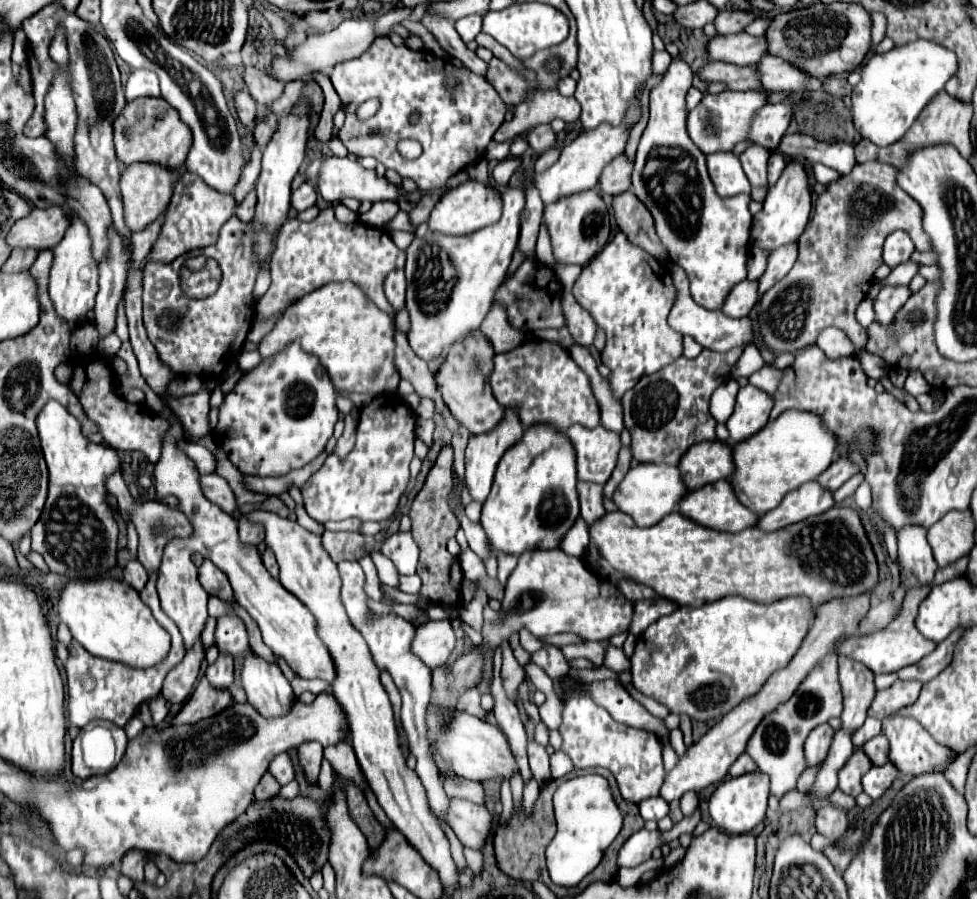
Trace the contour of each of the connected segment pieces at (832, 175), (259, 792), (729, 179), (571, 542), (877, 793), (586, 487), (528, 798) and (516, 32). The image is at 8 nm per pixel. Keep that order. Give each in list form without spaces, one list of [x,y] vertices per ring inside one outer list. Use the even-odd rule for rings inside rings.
[[[815,163],[813,165],[813,173],[815,173],[815,179],[819,181],[819,183],[831,183],[831,181],[837,181],[841,175],[837,173],[837,171],[833,171],[833,169],[829,169],[829,167],[825,167],[825,165],[821,165],[821,163]]]
[[[267,773],[263,779],[261,779],[261,783],[259,783],[254,790],[254,798],[257,801],[265,801],[265,799],[271,799],[273,795],[277,795],[277,791],[279,791],[279,783]]]
[[[733,153],[707,155],[707,167],[709,167],[711,181],[721,197],[751,193],[751,185],[747,181],[747,175],[743,173],[737,155]]]
[[[579,517],[577,523],[573,525],[573,529],[567,531],[567,537],[561,541],[559,547],[563,551],[567,551],[569,555],[583,557],[587,547],[589,547],[589,525]]]
[[[885,763],[881,767],[871,767],[865,775],[863,775],[863,791],[871,797],[871,799],[879,799],[897,779],[899,769],[895,769],[895,765]]]
[[[579,481],[577,483],[579,491],[579,505],[581,505],[581,517],[591,525],[599,517],[605,515],[601,497],[603,497],[603,485],[595,485],[591,481]]]
[[[534,778],[524,786],[522,804],[527,815],[531,815],[539,792],[539,785]]]
[[[527,3],[527,5],[511,5],[501,11],[491,11],[483,17],[483,33],[491,35],[497,43],[507,47],[517,59],[531,57],[537,49],[547,49],[567,39],[569,21],[567,17],[545,3]]]

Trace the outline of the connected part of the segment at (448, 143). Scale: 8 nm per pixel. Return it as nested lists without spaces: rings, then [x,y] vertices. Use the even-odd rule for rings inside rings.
[[[379,37],[379,41],[375,41],[375,45],[371,45],[371,49],[367,49],[367,53],[363,53],[361,57],[335,65],[329,77],[331,77],[335,91],[341,97],[343,111],[347,115],[345,125],[339,129],[339,137],[343,145],[347,147],[347,151],[357,157],[375,157],[387,169],[395,169],[401,177],[411,177],[417,183],[417,187],[427,193],[443,191],[451,175],[455,175],[457,171],[473,163],[477,157],[483,157],[489,141],[493,139],[493,133],[501,127],[501,123],[505,121],[503,117],[507,113],[507,105],[499,97],[499,93],[491,85],[487,85],[487,81],[483,81],[483,77],[479,77],[477,73],[471,73],[469,69],[457,69],[451,65],[451,61],[437,57],[435,53],[427,49],[411,51],[405,45],[393,45],[389,37]],[[449,77],[457,81],[453,87],[445,85]],[[371,97],[379,97],[381,107],[373,117],[361,121],[357,117],[357,109],[361,103],[365,103]],[[413,111],[419,111],[421,115],[417,125],[409,123],[409,115]],[[465,115],[471,115],[471,119],[465,121]],[[371,129],[377,129],[379,133],[371,135]],[[399,139],[419,141],[423,145],[423,155],[417,157],[415,161],[403,159],[397,151]]]

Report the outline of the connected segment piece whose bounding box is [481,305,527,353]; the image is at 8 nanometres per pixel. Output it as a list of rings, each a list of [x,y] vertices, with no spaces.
[[[493,305],[491,313],[487,313],[487,317],[483,319],[481,331],[491,339],[497,353],[511,351],[511,349],[515,349],[517,345],[521,345],[527,339],[527,335],[523,335],[521,331],[513,329],[507,323],[507,315],[501,309],[501,305]]]

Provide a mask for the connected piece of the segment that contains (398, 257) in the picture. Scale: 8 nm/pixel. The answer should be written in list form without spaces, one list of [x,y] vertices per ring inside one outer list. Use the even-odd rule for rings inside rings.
[[[331,207],[323,209],[319,213],[319,217],[309,221],[309,223],[299,221],[299,219],[291,219],[291,221],[287,221],[287,225],[283,225],[283,229],[277,237],[277,249],[275,249],[273,259],[271,259],[271,287],[261,297],[261,301],[257,303],[257,317],[267,319],[273,313],[285,309],[291,301],[301,299],[303,295],[307,295],[307,293],[315,291],[317,287],[323,287],[331,281],[353,281],[353,283],[357,283],[379,309],[393,315],[393,309],[391,309],[391,305],[389,305],[389,301],[383,293],[383,281],[385,281],[387,273],[391,273],[393,269],[403,269],[403,265],[405,265],[405,251],[401,251],[393,243],[391,235],[385,229],[369,227],[361,221],[355,221],[355,223],[349,223],[349,225],[339,223],[335,219]]]

